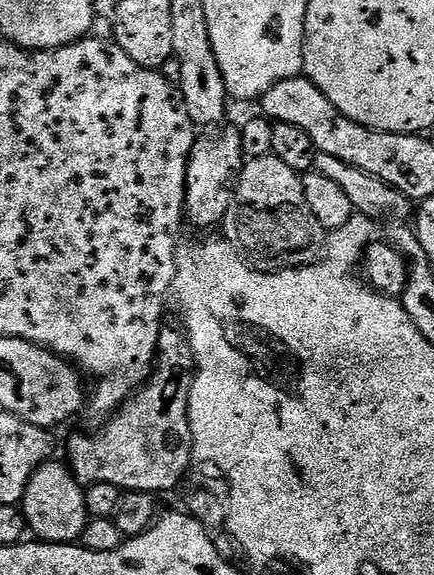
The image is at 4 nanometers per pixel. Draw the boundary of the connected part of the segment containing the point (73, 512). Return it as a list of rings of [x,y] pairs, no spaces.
[[[49,459],[40,465],[40,469],[30,478],[26,486],[26,494],[22,501],[22,511],[27,527],[33,537],[50,544],[71,544],[79,541],[84,528],[89,522],[84,488],[76,480],[67,463]]]

